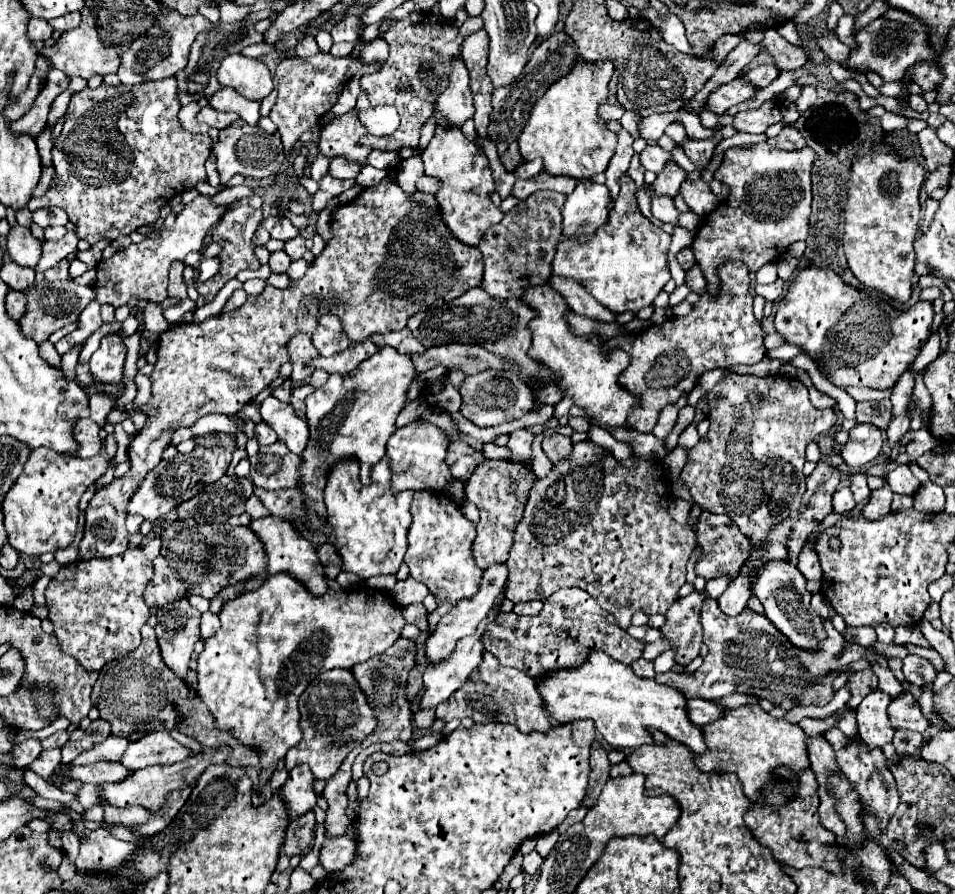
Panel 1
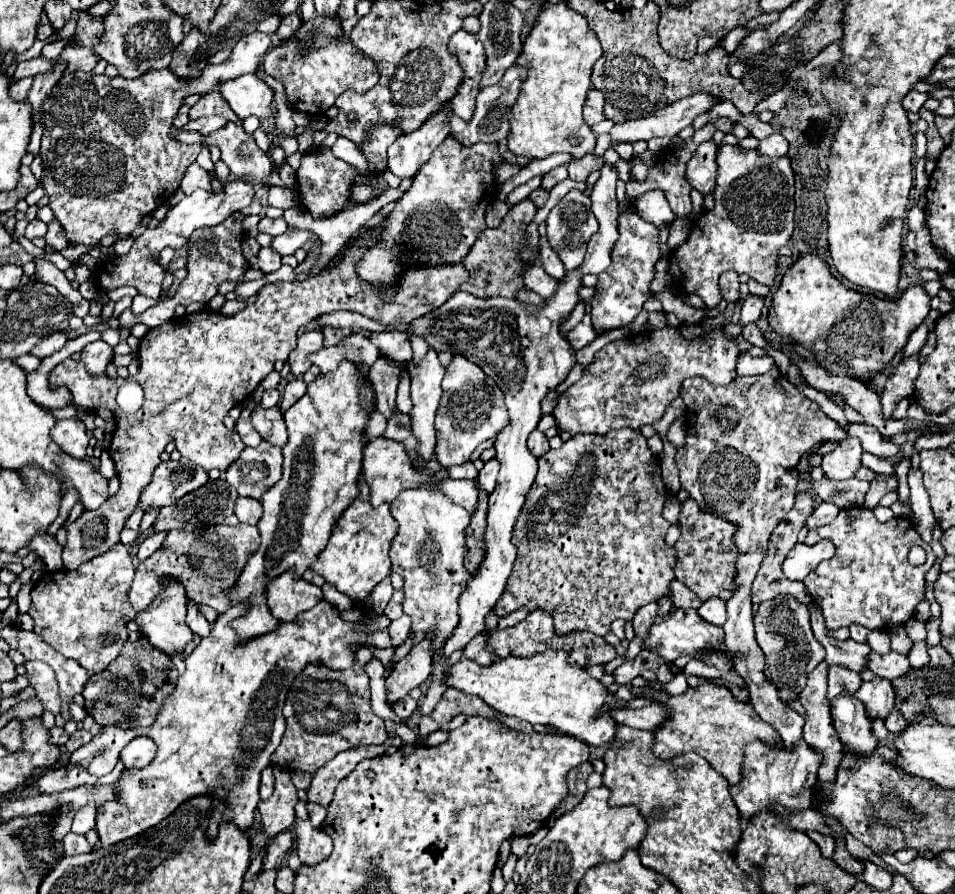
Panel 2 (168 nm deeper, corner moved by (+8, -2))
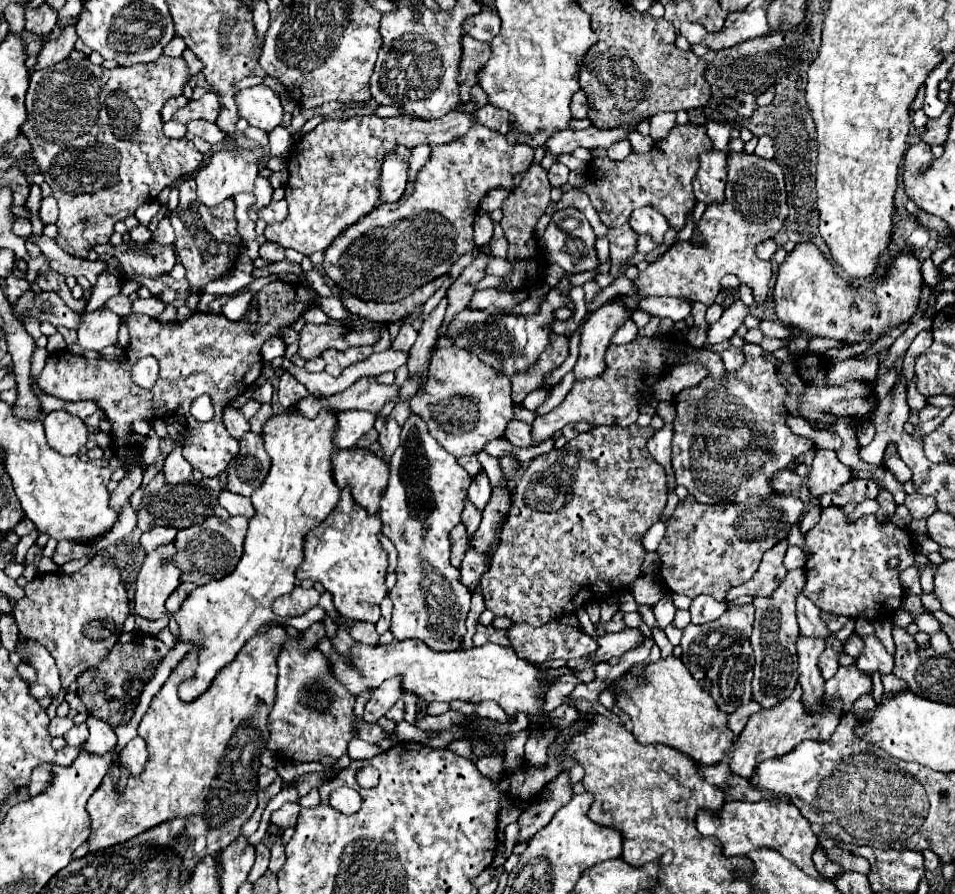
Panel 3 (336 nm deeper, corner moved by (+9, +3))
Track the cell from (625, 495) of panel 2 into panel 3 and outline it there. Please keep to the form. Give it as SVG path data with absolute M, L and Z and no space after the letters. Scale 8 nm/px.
M631 424L627 428L621 428L621 426L595 426L589 432L583 432L577 438L569 440L563 448L553 448L551 452L541 454L535 460L531 460L529 468L523 472L521 480L515 486L513 506L511 506L509 518L507 518L507 524L503 526L503 536L501 536L503 540L501 540L499 548L495 550L489 572L481 580L485 606L495 616L507 616L513 622L527 622L531 626L543 626L543 624L551 622L551 618L577 616L577 610L583 608L587 602L591 602L595 598L615 594L615 592L623 592L623 590L631 588L631 584L641 576L641 564L645 560L643 536L655 522L659 522L659 518L661 518L661 514L665 510L665 504L667 504L667 474L665 474L663 466L659 462L655 462L655 458L647 450L647 440L651 436L653 436L653 432L649 428L641 428L637 424Z

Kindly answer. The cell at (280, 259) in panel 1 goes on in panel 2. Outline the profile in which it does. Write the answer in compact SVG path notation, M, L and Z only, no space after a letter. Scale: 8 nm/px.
M262 247L260 253L258 253L258 267L260 271L264 273L270 273L270 271L278 271L280 269L280 255L272 249L272 247Z

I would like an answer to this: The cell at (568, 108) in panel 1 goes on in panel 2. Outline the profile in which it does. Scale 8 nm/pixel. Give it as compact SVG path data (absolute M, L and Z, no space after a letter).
M564 1L546 3L538 13L532 31L522 41L522 51L516 59L518 67L528 67L526 81L520 85L520 95L516 103L510 107L510 133L508 133L508 149L514 155L526 155L534 159L544 159L552 153L570 153L576 159L592 153L596 147L596 135L582 119L582 107L586 95L590 91L590 75L594 61L602 55L600 41L596 33L588 27L586 19L572 11Z

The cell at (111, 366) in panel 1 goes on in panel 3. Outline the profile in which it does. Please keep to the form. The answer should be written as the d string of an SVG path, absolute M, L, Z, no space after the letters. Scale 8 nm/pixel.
M97 308L91 314L81 314L83 324L77 328L79 346L85 350L103 350L117 342L121 318L105 308Z

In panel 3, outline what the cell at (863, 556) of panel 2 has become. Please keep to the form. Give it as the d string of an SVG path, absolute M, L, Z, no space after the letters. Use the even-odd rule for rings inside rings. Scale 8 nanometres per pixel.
M829 506L823 508L815 528L805 534L805 544L811 554L805 564L807 582L803 594L823 612L877 622L889 620L901 608L905 588L899 574L915 562L917 554L911 532L891 520L877 522L873 514L849 520L839 506ZM893 556L899 558L897 568L887 564Z

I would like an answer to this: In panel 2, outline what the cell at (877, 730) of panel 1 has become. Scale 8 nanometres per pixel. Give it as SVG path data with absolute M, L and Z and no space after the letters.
M874 677L872 681L864 681L860 689L856 691L856 697L866 705L866 711L870 719L874 721L876 717L886 719L886 715L894 707L894 689L888 679Z

